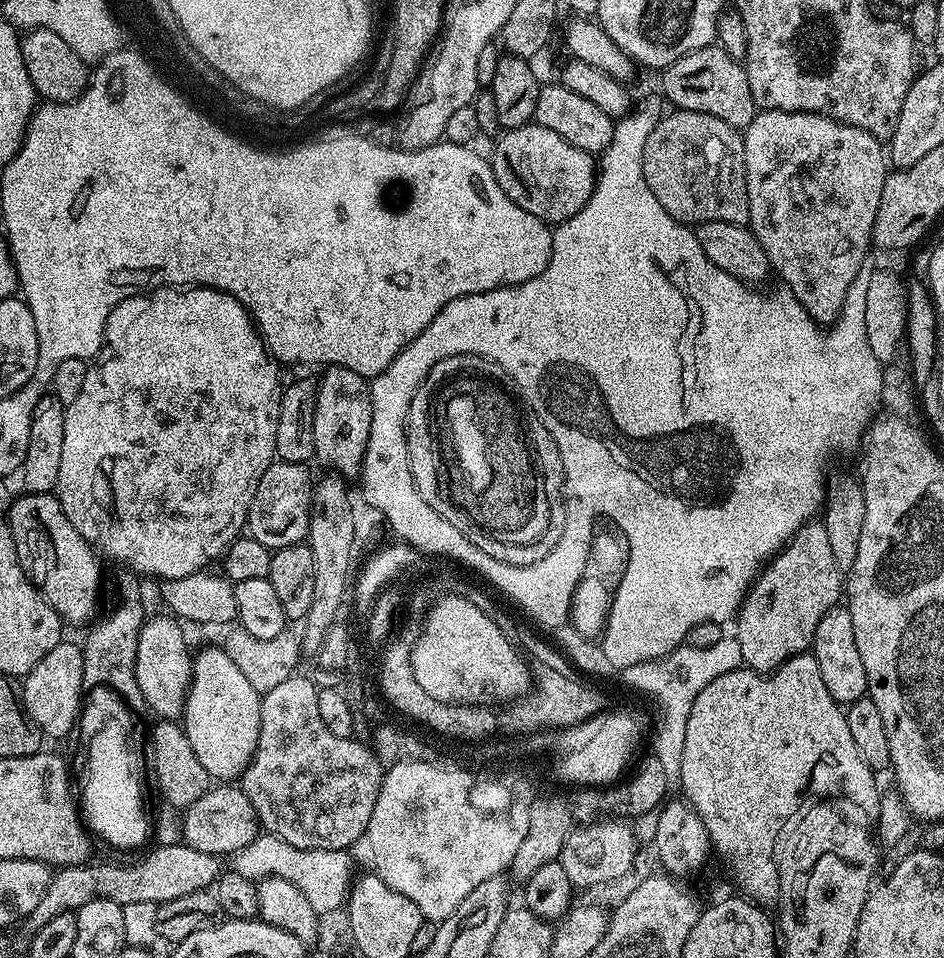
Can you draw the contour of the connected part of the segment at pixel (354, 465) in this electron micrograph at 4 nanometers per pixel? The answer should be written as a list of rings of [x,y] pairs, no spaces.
[[[337,364],[323,369],[324,377],[319,377],[314,408],[314,450],[315,459],[325,464],[337,476],[359,477],[364,469],[366,446],[370,442],[370,422],[372,403],[370,384],[365,377],[346,370]]]

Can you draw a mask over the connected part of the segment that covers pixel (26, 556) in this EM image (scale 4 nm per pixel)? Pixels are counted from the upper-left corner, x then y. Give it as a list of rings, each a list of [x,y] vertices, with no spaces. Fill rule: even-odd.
[[[50,492],[23,495],[17,500],[15,497],[8,506],[8,525],[22,570],[61,621],[84,625],[95,621],[96,607],[100,604],[101,557],[97,549],[70,526],[70,518],[66,518],[59,496]]]

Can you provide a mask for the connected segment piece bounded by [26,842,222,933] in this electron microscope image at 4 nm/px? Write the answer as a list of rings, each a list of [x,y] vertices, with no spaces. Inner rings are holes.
[[[160,844],[153,852],[145,851],[137,864],[96,864],[89,862],[61,868],[55,873],[38,906],[26,917],[27,931],[34,933],[50,918],[58,918],[58,914],[75,913],[77,908],[86,906],[86,902],[109,900],[126,905],[130,902],[154,902],[157,906],[170,902],[174,898],[182,898],[186,894],[194,894],[211,889],[220,879],[222,871],[221,857],[214,854],[202,854],[202,850],[194,850],[188,844]]]

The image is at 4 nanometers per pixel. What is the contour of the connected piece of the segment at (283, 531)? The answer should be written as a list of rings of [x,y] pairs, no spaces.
[[[273,462],[254,490],[254,498],[248,507],[247,535],[262,542],[269,550],[282,546],[294,546],[308,539],[310,514],[312,513],[312,489],[314,475],[308,464]]]

